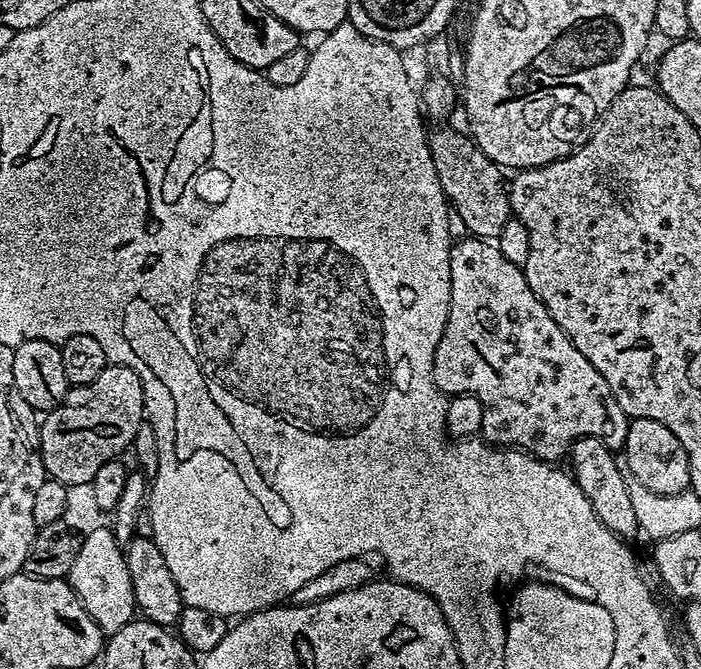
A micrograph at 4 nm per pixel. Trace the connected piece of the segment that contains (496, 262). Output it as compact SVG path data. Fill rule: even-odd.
M465 238L453 243L448 325L438 342L432 373L441 392L465 392L479 398L484 407L480 432L489 444L519 448L540 460L556 462L559 456L567 457L572 441L583 436L602 438L613 450L623 449L626 442L630 417L610 394L606 378L586 362L582 350L550 318L550 310L530 290L523 267L510 262L491 239Z

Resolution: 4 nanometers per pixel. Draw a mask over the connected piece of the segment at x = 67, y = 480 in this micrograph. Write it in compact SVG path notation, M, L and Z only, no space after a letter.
M109 363L98 378L89 384L78 384L69 387L58 408L52 409L43 417L40 424L40 453L44 463L44 471L49 477L69 486L75 484L91 485L94 474L98 474L98 466L117 459L132 444L132 439L140 432L140 423L146 420L144 410L144 387L134 374L124 364Z

